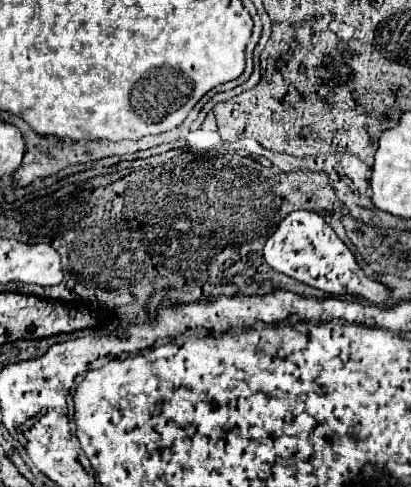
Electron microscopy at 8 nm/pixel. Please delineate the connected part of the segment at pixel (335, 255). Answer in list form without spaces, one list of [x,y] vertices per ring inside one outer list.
[[[313,211],[289,213],[279,229],[269,237],[263,249],[265,261],[279,273],[285,273],[305,285],[321,289],[331,295],[361,295],[371,303],[383,303],[389,295],[387,287],[365,277],[353,253],[337,237],[337,233]]]

